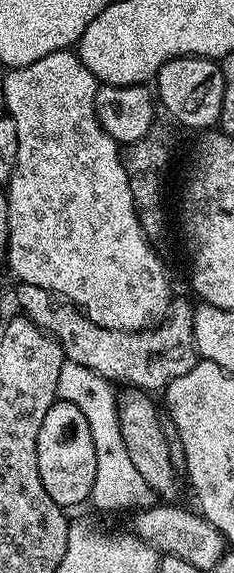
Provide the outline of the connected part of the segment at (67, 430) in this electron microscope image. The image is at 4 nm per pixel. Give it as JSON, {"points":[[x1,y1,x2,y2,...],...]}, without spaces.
{"points":[[56,400,49,412,45,412,45,424,41,424,41,432,37,436,37,468,41,472,41,484,45,484,45,492,53,496,58,506,70,508,90,499,93,480,97,476,97,452,89,432,89,420,85,420,85,412,81,412,81,408,75,404]]}

